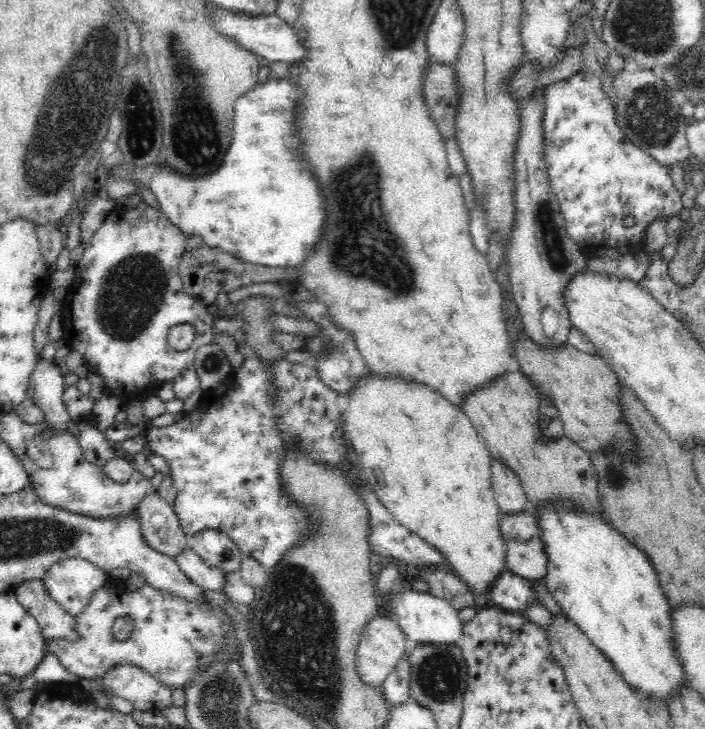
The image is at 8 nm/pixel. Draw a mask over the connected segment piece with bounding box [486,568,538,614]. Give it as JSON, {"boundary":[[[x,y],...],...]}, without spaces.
{"boundary":[[[506,568],[498,574],[498,578],[494,578],[486,593],[494,604],[511,613],[521,614],[530,602],[538,602],[538,597],[532,593],[532,583]]]}

